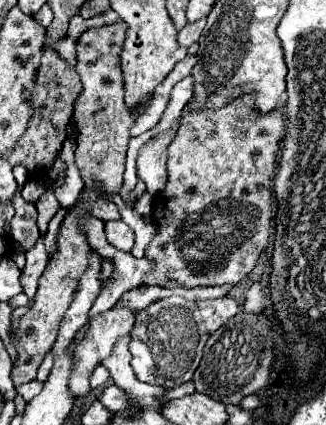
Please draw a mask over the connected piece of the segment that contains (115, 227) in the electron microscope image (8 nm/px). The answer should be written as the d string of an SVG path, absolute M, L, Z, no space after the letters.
M108 221L105 223L104 231L110 245L122 251L130 251L134 247L134 231L124 221Z

